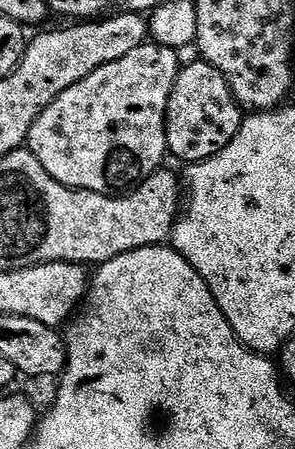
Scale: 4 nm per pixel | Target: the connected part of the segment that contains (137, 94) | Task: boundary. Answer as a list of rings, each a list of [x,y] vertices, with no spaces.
[[[145,43],[123,58],[105,63],[105,67],[93,71],[93,75],[66,89],[35,120],[27,137],[31,154],[38,159],[41,167],[45,167],[45,171],[49,171],[49,175],[53,175],[53,179],[57,179],[57,183],[71,189],[112,195],[130,190],[158,169],[164,168],[163,157],[168,156],[167,108],[181,68],[179,57],[180,54],[169,47]]]

